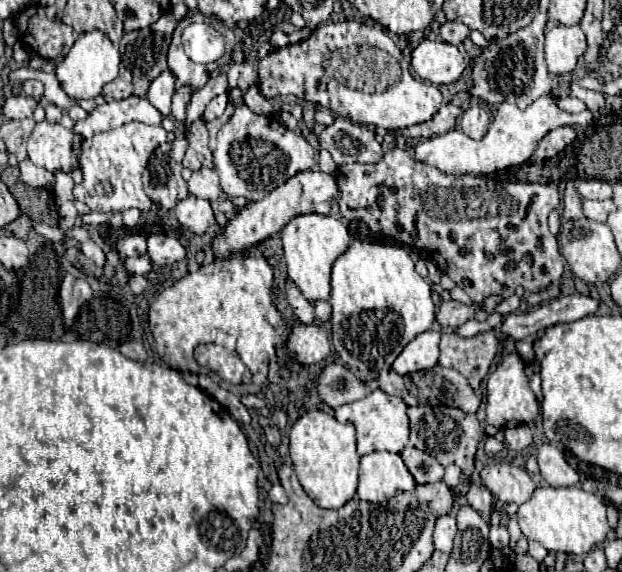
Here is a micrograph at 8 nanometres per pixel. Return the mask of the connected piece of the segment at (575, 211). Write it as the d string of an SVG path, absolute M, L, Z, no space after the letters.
M568 182L566 190L564 190L564 210L562 210L562 216L566 220L582 218L582 202L580 202L580 196L576 192L574 182Z

